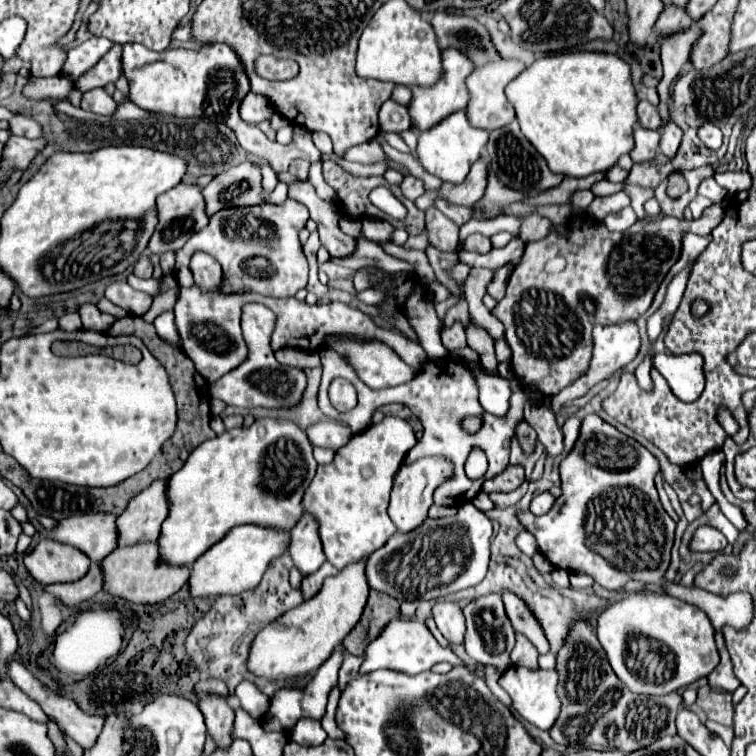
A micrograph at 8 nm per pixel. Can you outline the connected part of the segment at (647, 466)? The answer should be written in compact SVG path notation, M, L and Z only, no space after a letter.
M587 414L581 424L581 436L575 442L573 452L561 462L559 470L563 494L555 500L553 508L543 516L533 516L531 512L519 514L521 524L525 524L525 528L537 538L541 554L553 566L563 568L567 572L583 570L607 590L621 590L627 580L663 584L663 574L671 560L675 522L663 510L655 490L655 476L657 472L661 472L659 460L643 444L617 432L617 428L605 422L601 416Z

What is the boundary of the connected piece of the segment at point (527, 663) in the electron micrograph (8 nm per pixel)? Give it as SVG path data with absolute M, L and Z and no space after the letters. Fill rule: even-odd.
M517 634L517 644L515 644L513 652L511 652L513 664L525 666L525 668L529 668L529 670L537 670L537 668L539 668L537 658L539 658L539 654L537 654L537 650L533 648L533 644L531 644L525 636Z

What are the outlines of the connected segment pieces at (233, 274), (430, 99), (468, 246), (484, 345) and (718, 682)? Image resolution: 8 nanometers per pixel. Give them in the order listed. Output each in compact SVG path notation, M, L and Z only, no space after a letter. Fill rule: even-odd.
M285 202L283 204L257 204L257 206L239 206L219 210L209 218L209 224L189 238L185 248L175 252L175 278L179 288L191 288L193 276L189 270L189 258L195 250L211 254L223 268L221 292L257 292L263 296L287 298L295 296L299 288L307 284L307 258L299 242L293 218L287 218Z
M447 48L441 56L443 60L443 76L441 80L431 86L431 88L421 88L421 86L413 86L411 88L411 102L409 102L409 118L413 120L413 128L417 134L433 128L437 122L445 120L449 114L463 110L467 106L469 94L465 90L465 78L471 74L473 70L473 62L467 60L459 50L455 48Z
M471 234L465 238L463 242L463 250L471 250L471 252L479 252L479 254L485 254L491 250L491 242L489 238L481 236L481 234Z
M469 322L465 326L465 334L467 334L467 344L481 352L481 358L483 358L483 366L489 370L493 375L498 374L498 361L495 358L495 352L493 352L493 338L489 336L489 332L483 328L483 326L477 326L473 322Z
M717 632L715 634L715 640L717 640L717 650L719 650L719 656L721 656L721 662L717 664L717 668L707 676L709 678L709 686L715 686L715 688L723 688L727 692L733 692L737 686L739 686L739 680L735 678L733 674L733 664L729 660L729 652L725 648L725 642L723 642L723 636Z

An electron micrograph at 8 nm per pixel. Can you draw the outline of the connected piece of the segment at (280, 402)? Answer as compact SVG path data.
M247 304L243 308L241 328L243 328L243 338L249 346L249 356L233 372L219 378L217 384L215 382L211 384L211 394L215 398L221 398L229 406L239 406L239 408L247 408L247 406L295 408L301 404L303 392L307 388L307 376L301 368L283 366L277 362L270 344L275 320L275 314L263 304Z

